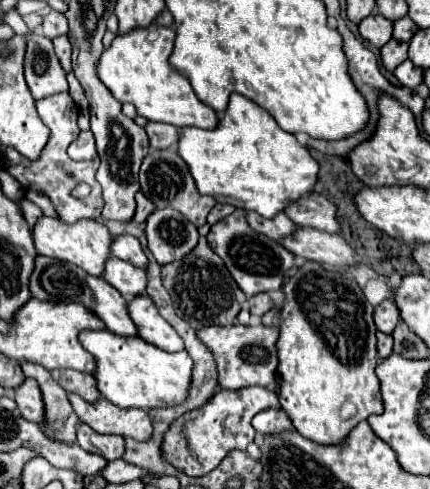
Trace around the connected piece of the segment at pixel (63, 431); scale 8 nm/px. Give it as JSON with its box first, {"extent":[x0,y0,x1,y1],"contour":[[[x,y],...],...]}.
{"extent":[21,362,79,444],"contour":[[[21,362],[23,374],[35,378],[39,382],[39,390],[43,394],[45,416],[43,416],[43,432],[49,438],[57,438],[57,442],[73,444],[77,440],[75,426],[79,422],[77,414],[73,412],[65,390],[51,378],[51,372],[39,364]]]}

